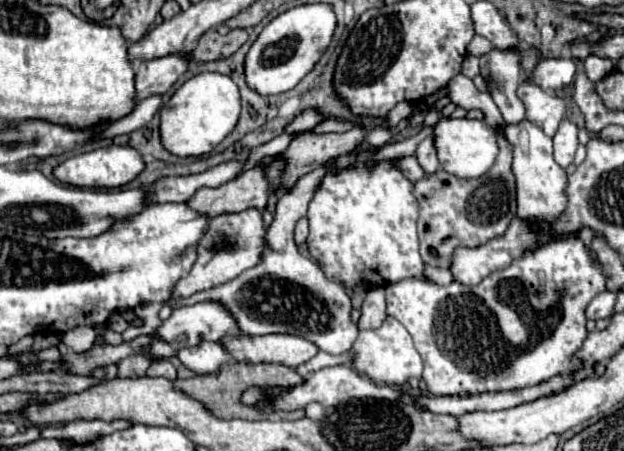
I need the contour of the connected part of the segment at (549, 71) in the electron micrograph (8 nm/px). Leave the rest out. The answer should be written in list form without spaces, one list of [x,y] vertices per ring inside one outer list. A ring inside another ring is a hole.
[[[546,58],[542,60],[534,74],[530,76],[530,82],[538,84],[542,90],[562,90],[566,88],[576,76],[576,64],[570,58]]]

